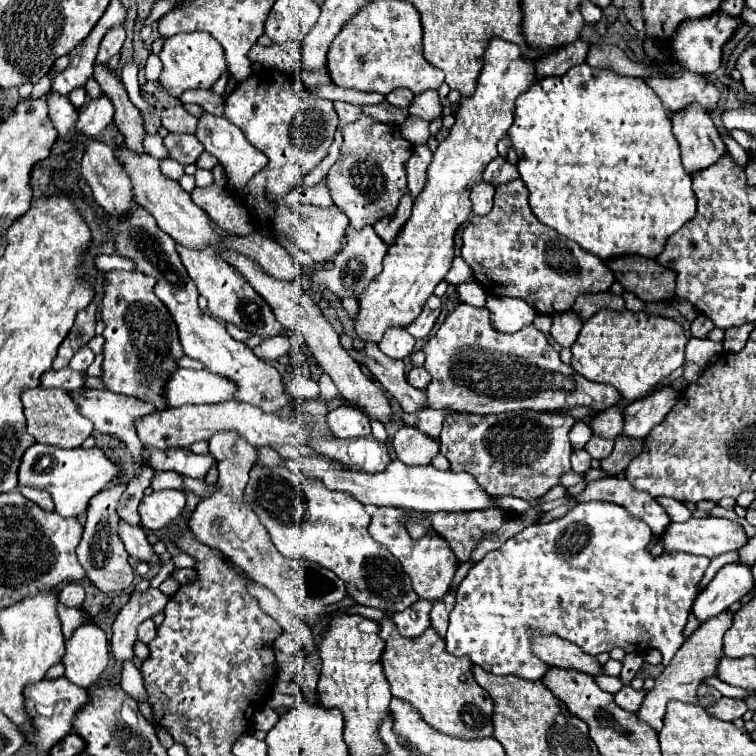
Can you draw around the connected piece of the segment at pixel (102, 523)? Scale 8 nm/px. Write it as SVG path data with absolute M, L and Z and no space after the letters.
M114 484L106 490L98 492L98 496L94 496L94 500L90 500L88 518L84 524L82 540L78 544L78 562L82 564L88 580L92 582L92 586L96 586L100 592L106 592L106 594L122 592L122 590L130 588L132 580L134 580L134 570L128 564L128 552L122 548L122 542L118 540L118 534L114 532L114 524L118 524L118 520L120 520L116 506L118 506L124 490L126 490L126 484Z

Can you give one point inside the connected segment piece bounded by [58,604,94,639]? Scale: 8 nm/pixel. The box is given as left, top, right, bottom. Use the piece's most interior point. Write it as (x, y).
(71, 618)

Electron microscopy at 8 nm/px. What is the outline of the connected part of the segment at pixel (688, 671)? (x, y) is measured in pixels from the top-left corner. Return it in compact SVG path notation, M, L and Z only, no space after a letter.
M726 610L718 618L712 618L706 624L702 624L690 638L686 638L682 648L672 658L670 666L666 666L662 676L656 680L654 690L650 690L646 694L646 700L642 702L642 708L638 710L638 718L640 720L646 720L650 726L660 730L664 714L666 714L666 704L670 700L680 700L680 702L686 702L686 704L696 704L696 700L698 700L696 698L698 686L704 684L704 680L708 676L716 676L714 672L716 672L718 662L722 658L722 636L732 626L732 618L734 618L734 614Z

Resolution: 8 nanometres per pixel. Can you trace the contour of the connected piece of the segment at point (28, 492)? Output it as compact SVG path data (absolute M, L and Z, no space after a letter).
M20 486L20 492L22 492L24 498L36 502L40 508L44 508L44 510L54 510L52 498L50 498L50 494L46 494L44 490L40 490L40 488L32 488L32 486Z

